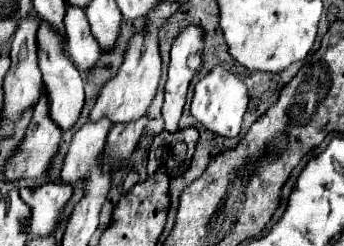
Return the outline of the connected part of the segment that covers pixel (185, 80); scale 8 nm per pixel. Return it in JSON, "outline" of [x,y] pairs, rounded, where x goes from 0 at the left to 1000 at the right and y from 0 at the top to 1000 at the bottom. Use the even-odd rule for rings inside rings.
{"outline":[[[552,102],[523,134],[523,150],[512,159],[500,191],[494,264],[488,264],[488,329],[477,362],[477,435],[471,435],[477,533],[488,541],[517,533],[517,492],[529,467],[529,435],[541,419],[547,354],[564,305],[581,289],[587,150],[593,150],[593,126],[576,102]]]}

